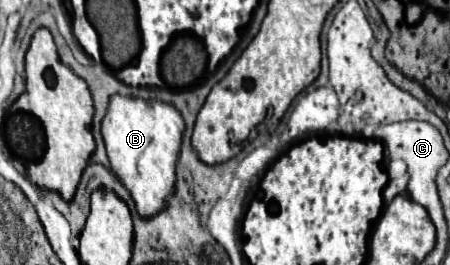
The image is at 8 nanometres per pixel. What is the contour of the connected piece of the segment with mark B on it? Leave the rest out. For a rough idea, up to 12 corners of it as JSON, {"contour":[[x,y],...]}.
{"contour":[[123,95],[101,121],[111,171],[141,217],[173,195],[185,123]]}

